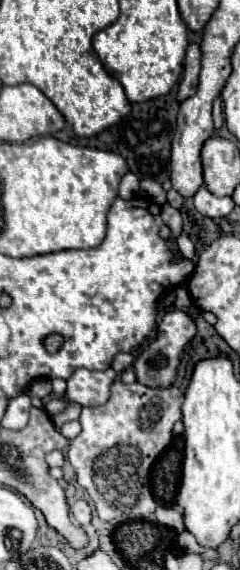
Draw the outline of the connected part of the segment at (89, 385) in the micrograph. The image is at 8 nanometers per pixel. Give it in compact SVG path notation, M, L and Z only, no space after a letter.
M110 367L104 371L76 369L66 379L66 391L62 395L52 395L46 403L46 411L50 415L62 413L70 403L78 403L82 407L98 407L104 405L110 397L110 387L118 373Z

